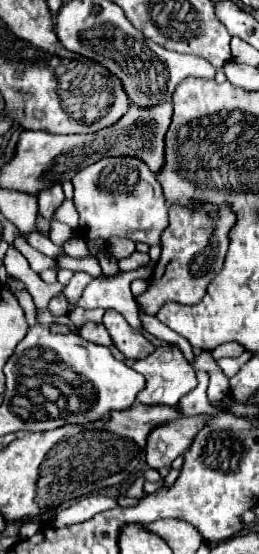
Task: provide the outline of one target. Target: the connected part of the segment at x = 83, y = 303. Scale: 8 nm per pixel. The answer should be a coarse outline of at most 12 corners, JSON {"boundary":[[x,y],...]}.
{"boundary":[[152,265],[94,278],[74,308],[112,309],[142,329],[130,283],[150,279]]}

